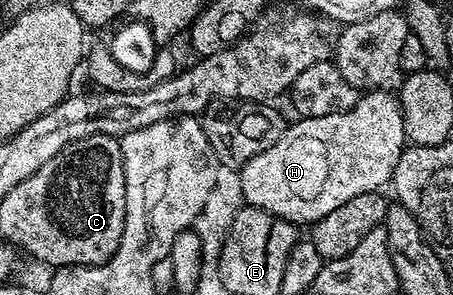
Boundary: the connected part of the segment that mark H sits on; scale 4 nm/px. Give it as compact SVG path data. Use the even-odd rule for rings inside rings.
M369 90L358 99L356 106L346 112L336 112L335 114L327 114L326 116L307 116L304 118L294 119L294 124L290 123L286 127L282 136L274 145L268 146L262 153L255 154L251 160L244 165L239 172L241 178L241 192L250 207L259 210L267 210L272 216L277 216L280 220L289 220L292 224L298 226L312 226L319 218L323 218L323 214L331 214L331 210L336 210L338 206L343 206L343 202L355 198L355 194L367 194L375 192L385 187L392 181L393 171L399 162L399 158L405 153L407 141L405 138L405 127L403 126L403 114L401 113L401 102L396 95L393 96L389 90Z

